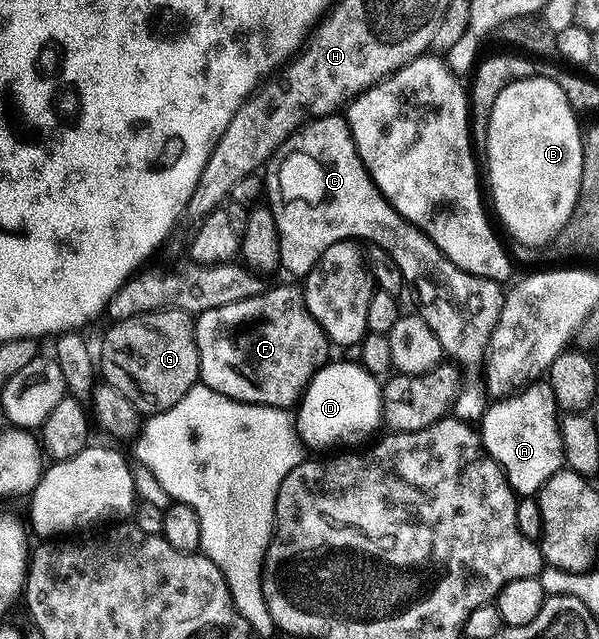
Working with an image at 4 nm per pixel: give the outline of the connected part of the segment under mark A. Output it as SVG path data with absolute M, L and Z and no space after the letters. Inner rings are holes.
M545 381L526 384L519 392L492 402L479 421L483 448L500 466L518 496L534 496L559 469L564 468L565 437L553 391Z

